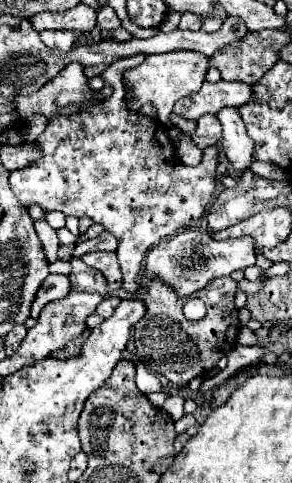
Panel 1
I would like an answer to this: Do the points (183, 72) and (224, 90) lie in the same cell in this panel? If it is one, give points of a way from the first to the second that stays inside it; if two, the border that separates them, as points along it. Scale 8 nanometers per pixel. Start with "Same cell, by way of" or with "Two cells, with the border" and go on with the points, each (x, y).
Two cells, with the border (174, 112), (175, 103), (178, 103), (179, 99), (195, 94), (197, 91), (199, 91), (201, 85), (206, 81)

